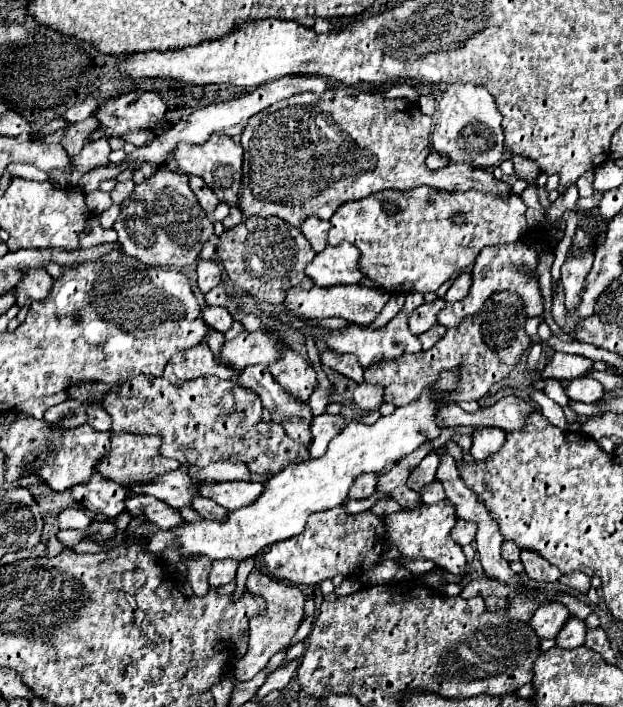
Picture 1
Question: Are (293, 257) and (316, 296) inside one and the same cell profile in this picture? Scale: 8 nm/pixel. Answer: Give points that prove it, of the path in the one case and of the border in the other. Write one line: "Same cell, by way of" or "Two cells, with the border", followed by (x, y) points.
Two cells, with the border (283, 304), (290, 288), (309, 290), (314, 284)

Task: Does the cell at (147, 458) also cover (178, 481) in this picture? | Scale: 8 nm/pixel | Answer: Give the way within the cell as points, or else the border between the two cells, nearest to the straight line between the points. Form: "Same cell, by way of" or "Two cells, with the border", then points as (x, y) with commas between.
Two cells, with the border (126, 486), (132, 483), (142, 483), (143, 481), (155, 480), (155, 477), (164, 476), (165, 473), (177, 471), (177, 469), (180, 469), (180, 466)

